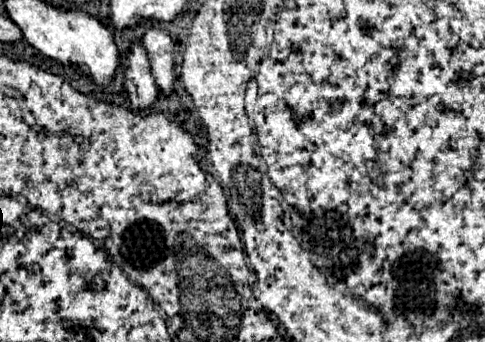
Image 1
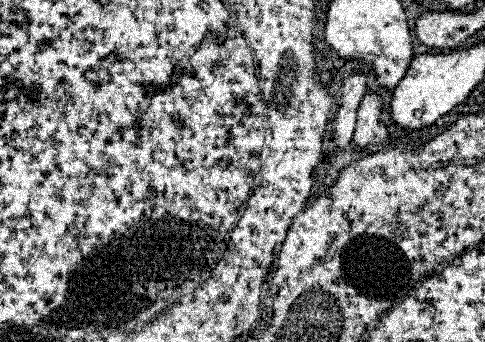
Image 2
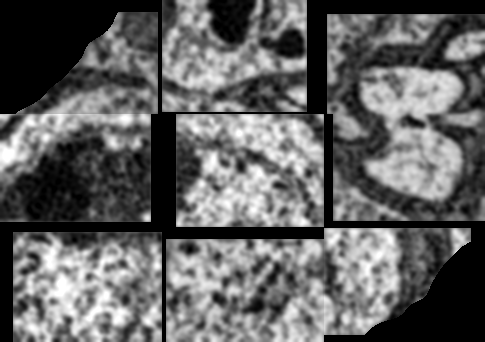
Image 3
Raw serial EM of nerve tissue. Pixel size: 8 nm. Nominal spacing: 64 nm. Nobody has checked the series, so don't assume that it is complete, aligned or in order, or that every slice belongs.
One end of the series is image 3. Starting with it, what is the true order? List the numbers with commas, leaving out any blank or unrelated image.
3, 2, 1

